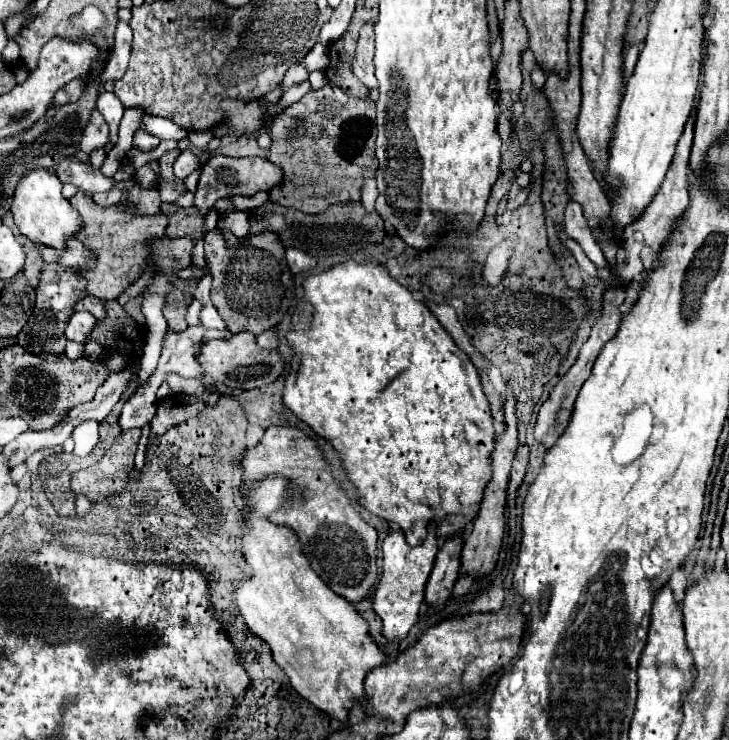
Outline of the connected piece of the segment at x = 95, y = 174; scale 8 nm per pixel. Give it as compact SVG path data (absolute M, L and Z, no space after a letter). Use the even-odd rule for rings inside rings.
M71 159L61 161L55 167L55 175L59 177L61 183L73 183L87 195L93 195L99 191L109 191L113 185L113 179L107 179L99 169L91 167L89 163L71 161Z

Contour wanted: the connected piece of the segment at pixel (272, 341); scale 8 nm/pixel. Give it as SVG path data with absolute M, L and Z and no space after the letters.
M275 329L257 335L257 345L263 347L263 349L275 349L277 343L279 343L279 339L277 339L277 331Z

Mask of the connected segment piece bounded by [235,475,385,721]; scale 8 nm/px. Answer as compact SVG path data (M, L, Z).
M267 475L243 497L247 515L241 519L241 547L253 575L239 581L235 603L251 633L261 637L273 653L273 661L287 673L291 687L317 709L347 721L353 699L363 699L363 679L367 671L385 661L383 651L369 635L367 621L355 607L333 593L311 569L303 543L287 525L269 521L269 513L289 501L289 481Z

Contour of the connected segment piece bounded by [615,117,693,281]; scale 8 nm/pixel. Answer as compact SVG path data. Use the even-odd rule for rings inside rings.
M693 117L685 125L685 131L683 131L679 145L677 145L677 153L671 161L671 169L667 171L667 177L665 177L663 185L659 187L659 193L653 197L651 205L645 209L647 213L643 213L635 223L627 225L623 231L623 249L625 249L627 257L625 257L623 265L615 267L615 273L623 281L633 281L641 275L641 271L643 271L643 263L639 259L641 247L645 247L645 245L661 247L665 243L665 239L671 235L673 223L677 223L683 217L683 213L689 205L689 153L691 153L691 145L693 145Z

